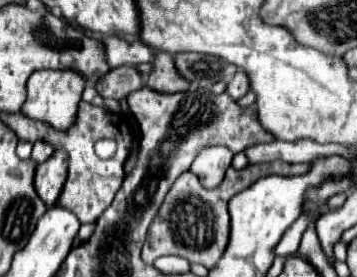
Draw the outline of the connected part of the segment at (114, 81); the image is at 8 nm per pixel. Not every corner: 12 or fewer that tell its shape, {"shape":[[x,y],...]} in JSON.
{"shape":[[120,66],[102,76],[102,98],[126,98],[142,86],[134,66]]}

